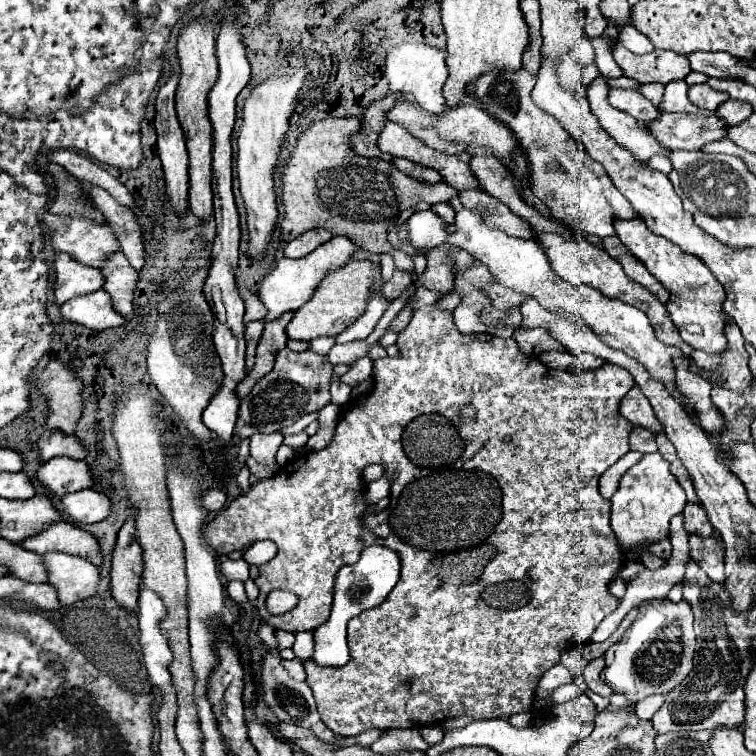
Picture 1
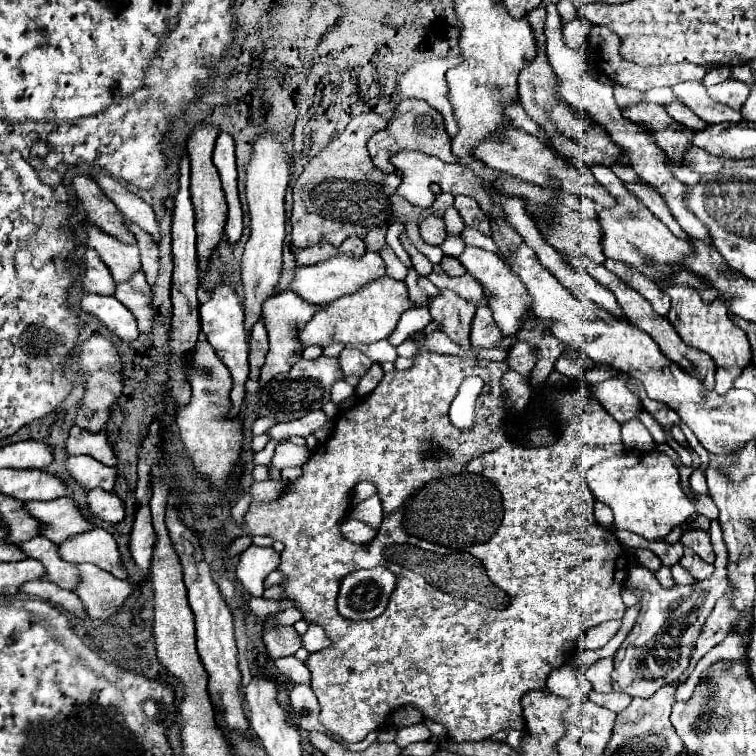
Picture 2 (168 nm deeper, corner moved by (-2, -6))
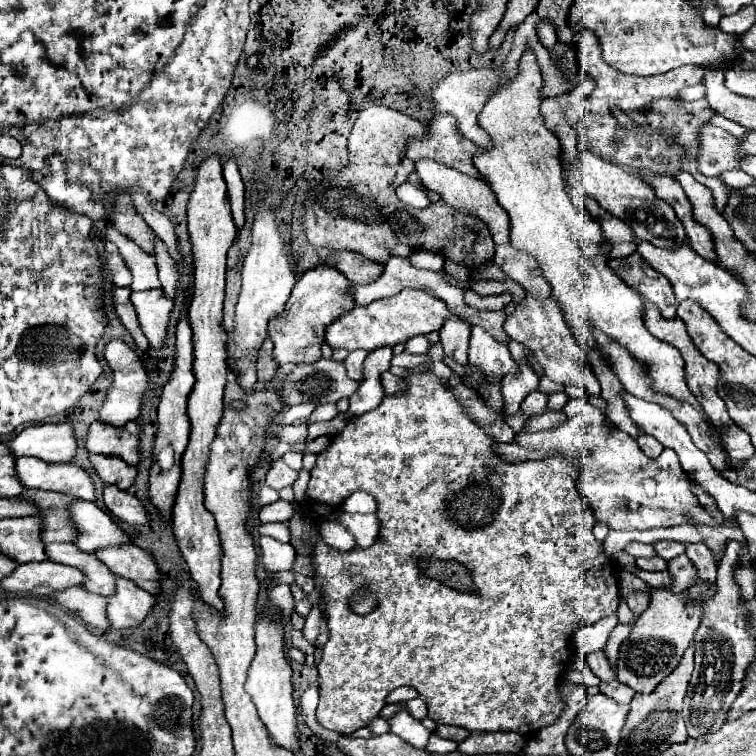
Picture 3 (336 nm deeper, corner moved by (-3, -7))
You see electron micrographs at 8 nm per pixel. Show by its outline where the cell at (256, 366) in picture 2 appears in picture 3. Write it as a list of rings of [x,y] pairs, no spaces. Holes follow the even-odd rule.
[[[266,337],[258,353],[258,383],[268,383],[270,379],[274,379],[276,371],[278,371],[278,365],[272,359],[272,339]]]

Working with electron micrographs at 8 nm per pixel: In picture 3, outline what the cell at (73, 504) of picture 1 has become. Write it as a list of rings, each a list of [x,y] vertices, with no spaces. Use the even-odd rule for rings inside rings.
[[[108,485],[106,489],[104,489],[104,505],[120,519],[120,521],[124,521],[124,523],[128,523],[128,525],[144,525],[146,521],[148,521],[148,515],[146,515],[146,511],[144,511],[144,507],[142,507],[142,503],[136,499],[136,497],[132,497],[132,495],[128,495],[126,491],[122,491],[122,489],[118,489],[116,485]]]

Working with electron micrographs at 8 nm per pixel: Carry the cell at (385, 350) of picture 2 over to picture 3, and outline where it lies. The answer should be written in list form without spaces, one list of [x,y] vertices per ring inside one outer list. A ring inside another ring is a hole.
[[[400,353],[400,355],[394,355],[392,357],[392,365],[398,365],[398,367],[412,367],[412,365],[418,365],[422,361],[426,361],[428,355],[410,355],[410,353]]]

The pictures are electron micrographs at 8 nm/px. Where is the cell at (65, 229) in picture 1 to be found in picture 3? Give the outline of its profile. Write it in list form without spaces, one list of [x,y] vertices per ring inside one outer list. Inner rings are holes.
[[[108,227],[104,239],[112,241],[118,247],[126,267],[130,269],[130,273],[132,273],[130,289],[132,291],[148,291],[152,287],[160,287],[152,255],[144,253],[140,247],[136,247],[136,243],[132,243],[128,237],[120,235],[114,227]]]

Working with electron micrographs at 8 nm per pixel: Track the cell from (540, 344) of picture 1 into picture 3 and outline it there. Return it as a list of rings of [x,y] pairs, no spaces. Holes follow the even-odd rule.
[[[518,363],[518,371],[508,373],[502,379],[504,413],[516,413],[522,399],[534,389],[538,389],[538,375],[526,363]]]

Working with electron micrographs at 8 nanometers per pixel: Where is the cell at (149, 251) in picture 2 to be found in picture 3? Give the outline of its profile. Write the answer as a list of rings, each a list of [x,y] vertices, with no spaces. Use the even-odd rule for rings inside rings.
[[[154,239],[154,259],[156,259],[156,269],[158,269],[158,279],[162,283],[164,295],[170,299],[174,297],[176,291],[176,281],[178,281],[178,271],[176,271],[176,261],[168,255],[168,249],[160,239]]]

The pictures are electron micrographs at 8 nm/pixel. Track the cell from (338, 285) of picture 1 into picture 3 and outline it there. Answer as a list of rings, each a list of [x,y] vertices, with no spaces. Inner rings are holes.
[[[402,289],[398,295],[394,297],[386,297],[386,299],[378,299],[372,301],[370,305],[364,307],[352,307],[348,313],[344,313],[342,317],[338,317],[334,323],[330,323],[326,327],[326,337],[324,341],[332,347],[344,347],[348,351],[352,349],[366,349],[366,351],[374,351],[378,347],[390,345],[394,347],[396,343],[404,343],[414,335],[426,335],[432,331],[438,331],[444,323],[444,319],[456,317],[448,311],[446,303],[424,293],[424,291],[416,291],[416,289]]]

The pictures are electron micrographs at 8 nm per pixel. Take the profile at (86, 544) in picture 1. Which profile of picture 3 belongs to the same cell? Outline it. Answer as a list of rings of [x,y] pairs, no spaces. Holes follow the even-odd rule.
[[[132,543],[110,545],[94,551],[94,557],[102,561],[114,575],[134,581],[138,587],[156,595],[160,591],[160,573],[152,555]]]

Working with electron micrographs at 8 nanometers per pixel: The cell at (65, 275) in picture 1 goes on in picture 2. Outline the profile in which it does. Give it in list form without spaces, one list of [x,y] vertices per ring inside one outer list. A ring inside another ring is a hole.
[[[95,250],[85,252],[85,282],[83,290],[85,292],[95,292],[95,294],[113,294],[115,292],[115,280],[111,278],[111,272],[107,266],[101,262],[99,254]]]

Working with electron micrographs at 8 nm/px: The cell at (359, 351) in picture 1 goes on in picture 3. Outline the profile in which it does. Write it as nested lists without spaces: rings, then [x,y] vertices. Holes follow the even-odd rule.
[[[356,349],[356,351],[350,351],[350,355],[344,361],[348,377],[352,377],[358,383],[364,379],[364,361],[366,361],[366,357],[368,357],[368,351]]]

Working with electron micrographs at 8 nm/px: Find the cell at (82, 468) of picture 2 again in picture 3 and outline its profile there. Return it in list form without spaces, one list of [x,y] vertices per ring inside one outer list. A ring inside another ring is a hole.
[[[90,455],[88,461],[92,463],[94,471],[106,485],[116,485],[118,489],[128,489],[132,479],[136,477],[136,467],[128,467],[122,459],[112,459],[104,455]]]

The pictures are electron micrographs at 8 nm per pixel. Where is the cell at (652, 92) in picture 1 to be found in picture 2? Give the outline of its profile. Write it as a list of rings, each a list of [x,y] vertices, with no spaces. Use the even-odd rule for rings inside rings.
[[[671,102],[665,106],[665,110],[669,112],[671,118],[675,118],[677,122],[683,122],[685,126],[689,128],[695,128],[695,130],[703,130],[703,126],[707,126],[707,122],[703,122],[697,114],[693,114],[691,110],[687,110],[681,102]]]

